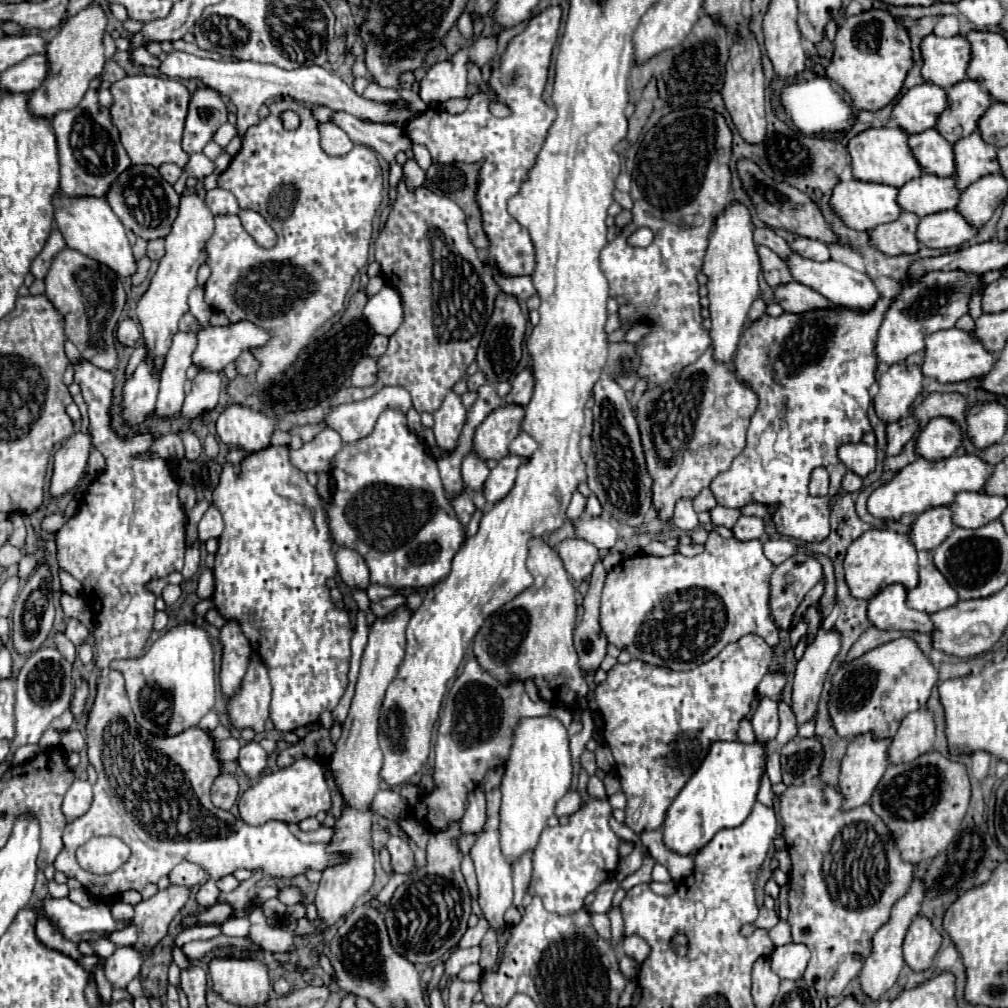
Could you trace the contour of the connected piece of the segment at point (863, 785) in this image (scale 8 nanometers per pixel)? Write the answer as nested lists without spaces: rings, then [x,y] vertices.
[[[865,732],[849,740],[847,752],[841,762],[841,776],[839,776],[839,788],[845,794],[845,808],[857,808],[871,800],[873,790],[877,788],[881,776],[889,766],[889,744],[891,744],[891,738],[879,740],[877,736],[873,736],[873,732]]]

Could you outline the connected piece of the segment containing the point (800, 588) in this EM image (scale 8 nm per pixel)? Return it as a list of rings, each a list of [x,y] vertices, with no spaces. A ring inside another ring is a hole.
[[[795,552],[783,564],[775,566],[771,580],[771,614],[779,628],[789,628],[797,606],[805,594],[819,582],[821,562],[809,554]]]

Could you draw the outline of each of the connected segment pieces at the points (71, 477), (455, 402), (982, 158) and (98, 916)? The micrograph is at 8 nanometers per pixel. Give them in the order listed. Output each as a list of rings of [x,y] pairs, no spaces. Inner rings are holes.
[[[77,430],[69,436],[63,446],[55,452],[53,460],[53,478],[51,478],[51,496],[61,496],[77,486],[79,478],[87,468],[87,458],[93,450],[91,432]]]
[[[453,390],[445,396],[441,408],[433,412],[435,426],[435,442],[441,450],[453,450],[457,446],[457,438],[465,426],[467,420],[467,408],[461,402],[461,396],[455,394]]]
[[[973,132],[965,138],[961,138],[955,146],[955,178],[959,188],[967,188],[975,180],[997,174],[1001,168],[997,164],[997,148],[981,138],[979,132]]]
[[[69,898],[61,900],[45,900],[43,902],[45,916],[53,918],[67,940],[71,942],[93,942],[97,938],[105,938],[115,930],[125,930],[133,926],[133,920],[117,920],[113,918],[109,906],[93,904],[89,908],[81,908]]]

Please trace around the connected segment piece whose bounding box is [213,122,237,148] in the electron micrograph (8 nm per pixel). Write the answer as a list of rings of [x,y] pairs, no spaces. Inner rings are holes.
[[[227,122],[227,124],[223,124],[223,126],[217,130],[217,134],[215,134],[213,140],[215,140],[219,146],[225,148],[225,146],[235,138],[235,136],[237,136],[237,128],[235,128],[233,124]]]

